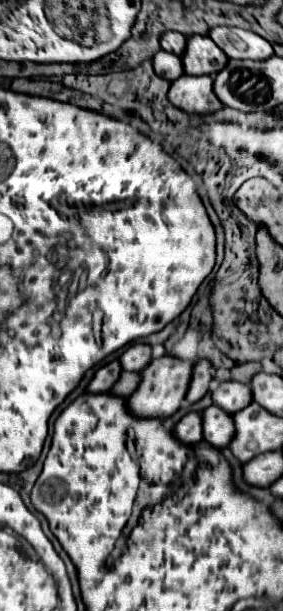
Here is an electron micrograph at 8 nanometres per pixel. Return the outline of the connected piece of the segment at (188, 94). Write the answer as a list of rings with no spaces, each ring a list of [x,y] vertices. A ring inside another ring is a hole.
[[[181,76],[169,88],[169,100],[187,114],[213,114],[223,108],[213,92],[211,76]]]

